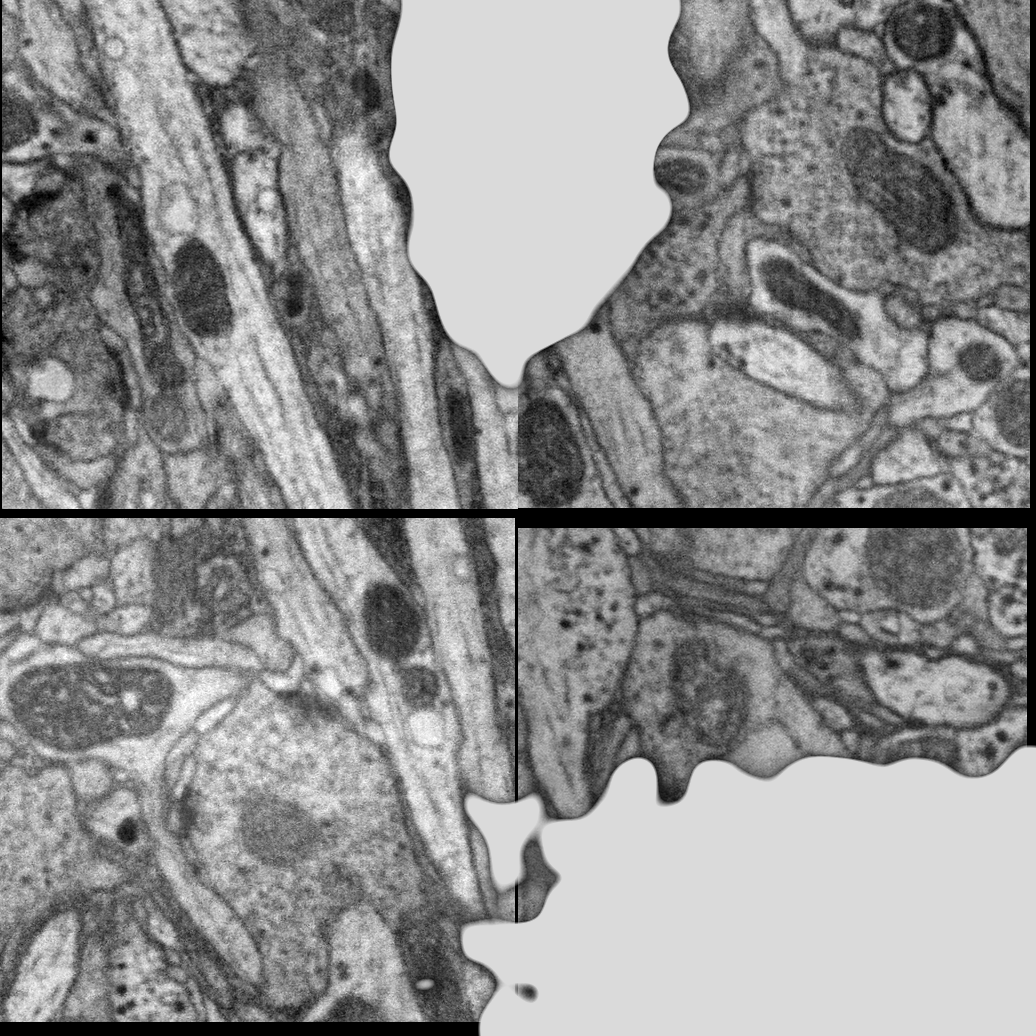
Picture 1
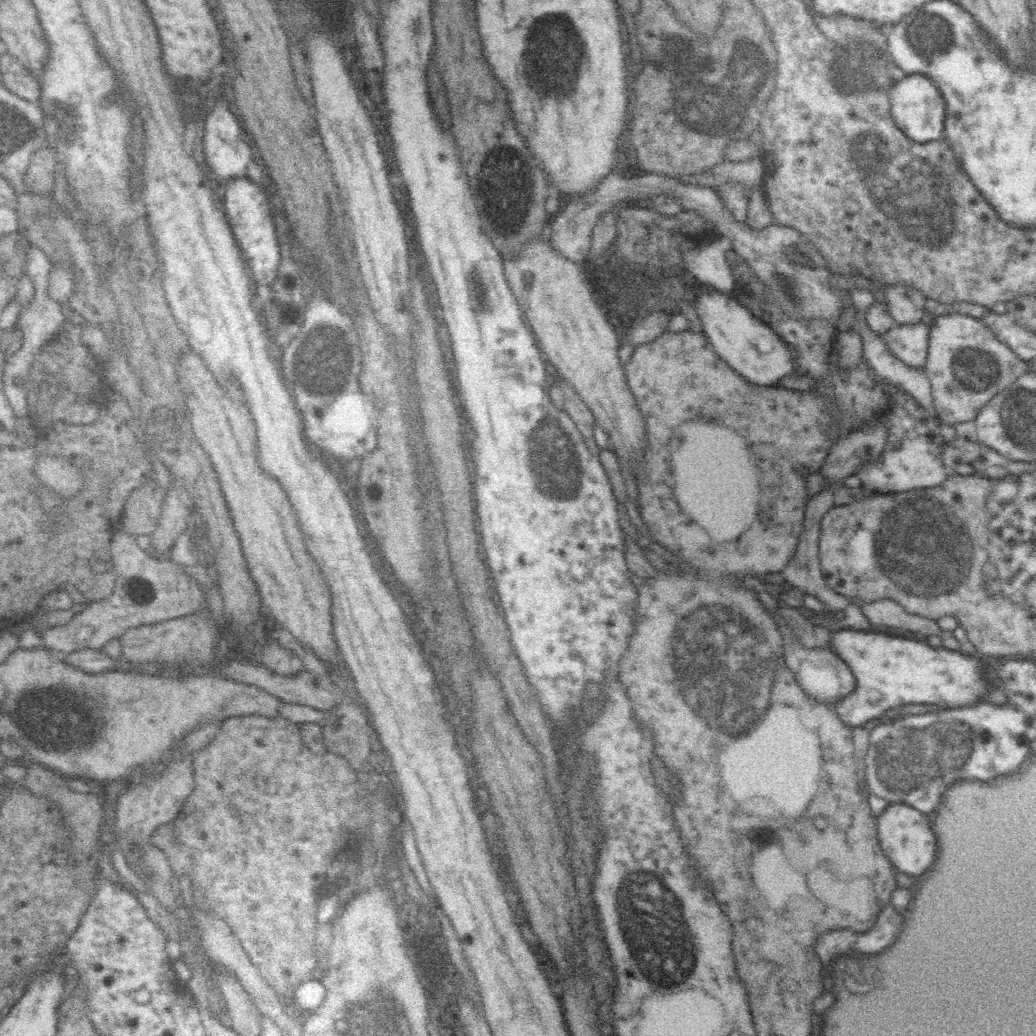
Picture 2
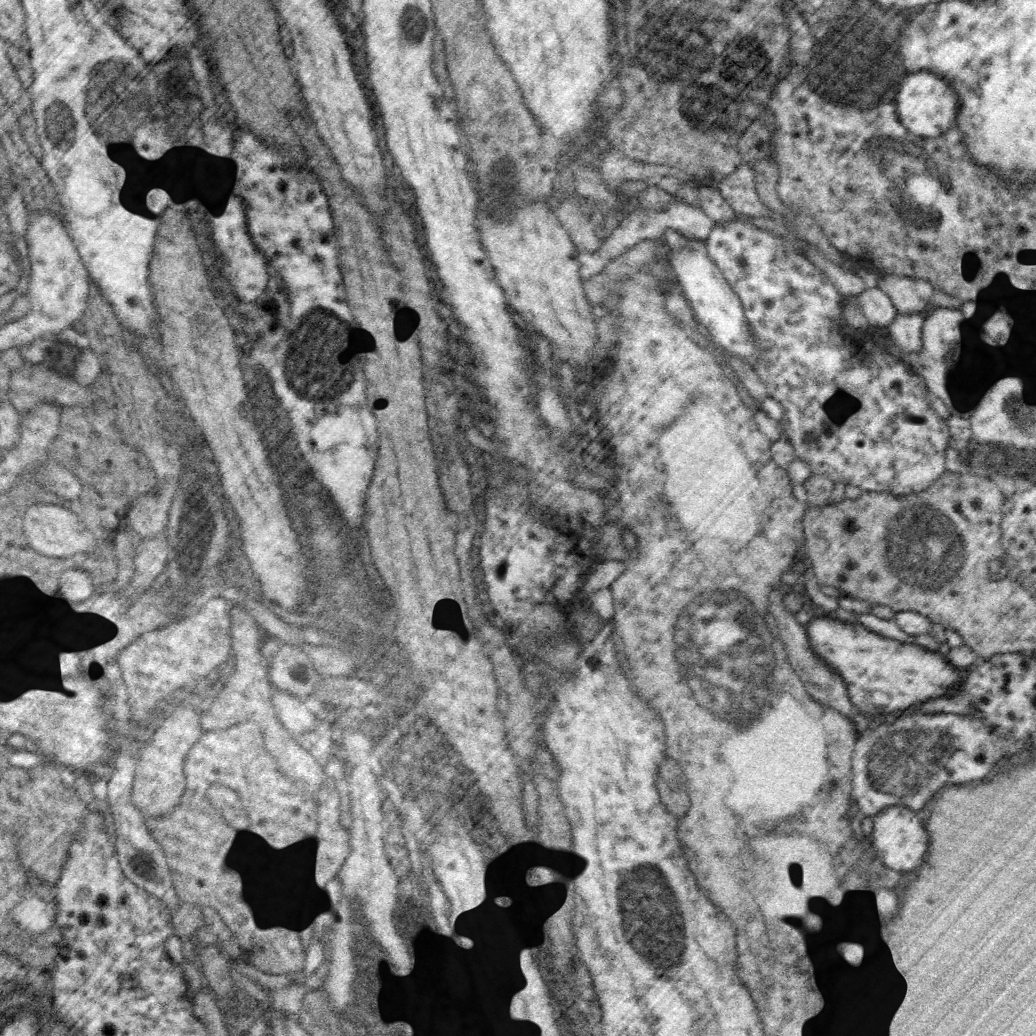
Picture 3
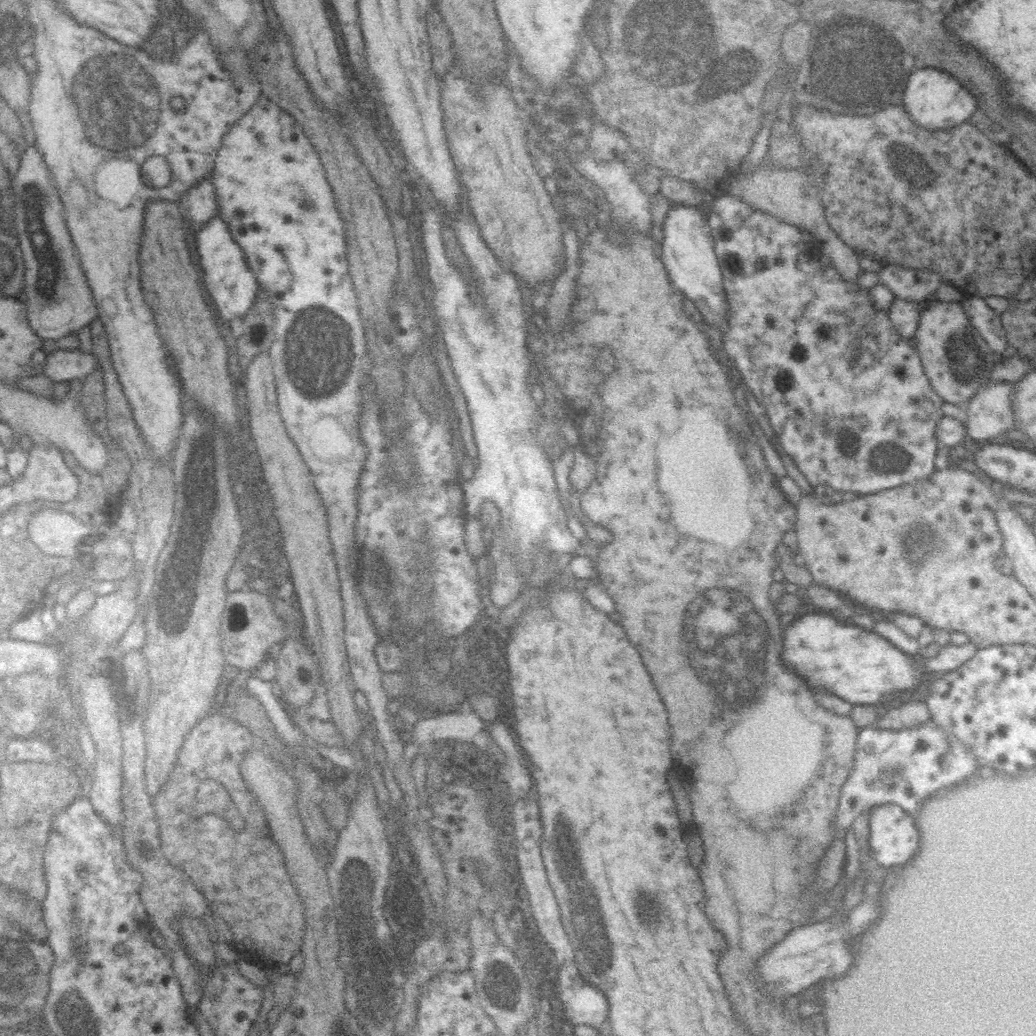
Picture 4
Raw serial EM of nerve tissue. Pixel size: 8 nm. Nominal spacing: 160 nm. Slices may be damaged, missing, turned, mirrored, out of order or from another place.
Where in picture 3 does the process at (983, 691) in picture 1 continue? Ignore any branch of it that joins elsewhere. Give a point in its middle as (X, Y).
(881, 675)

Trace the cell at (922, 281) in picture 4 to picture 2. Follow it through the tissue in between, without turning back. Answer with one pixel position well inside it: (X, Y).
(906, 306)

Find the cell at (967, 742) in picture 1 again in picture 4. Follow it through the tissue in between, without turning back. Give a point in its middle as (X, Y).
(892, 766)

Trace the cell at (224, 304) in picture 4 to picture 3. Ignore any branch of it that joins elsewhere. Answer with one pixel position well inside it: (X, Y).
(246, 269)

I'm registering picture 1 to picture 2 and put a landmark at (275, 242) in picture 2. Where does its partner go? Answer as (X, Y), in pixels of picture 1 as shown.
(276, 232)

